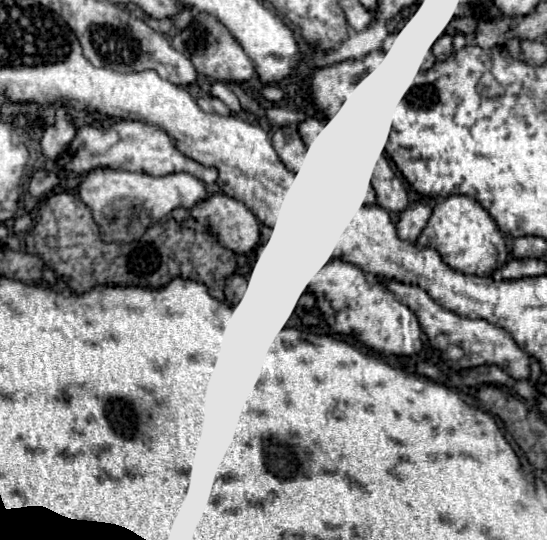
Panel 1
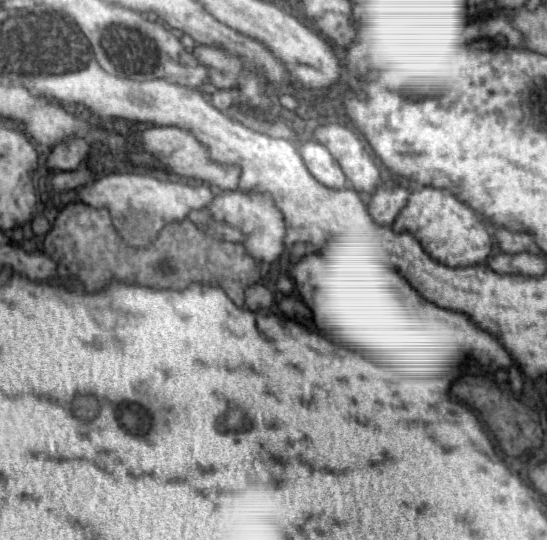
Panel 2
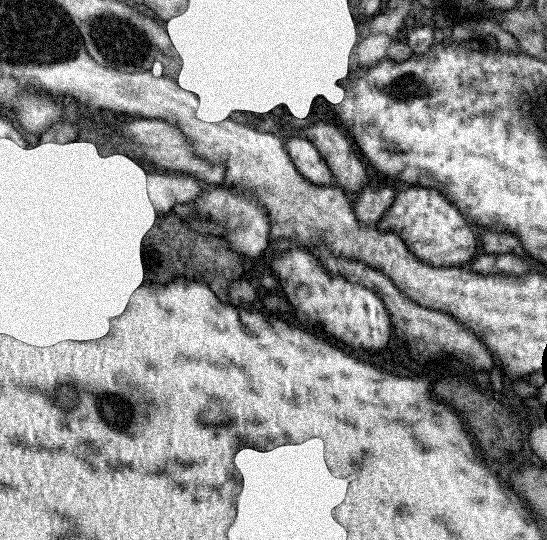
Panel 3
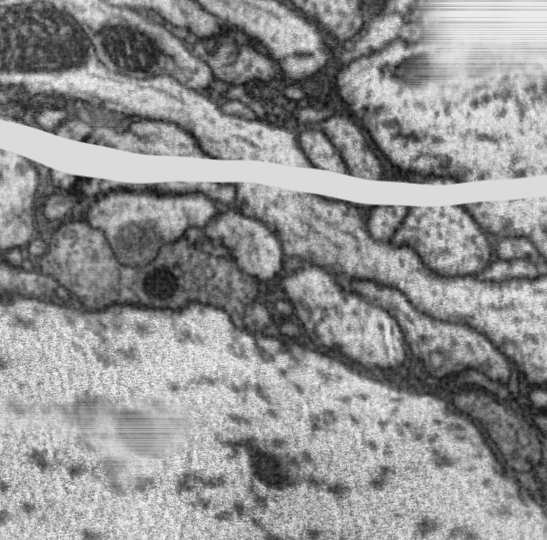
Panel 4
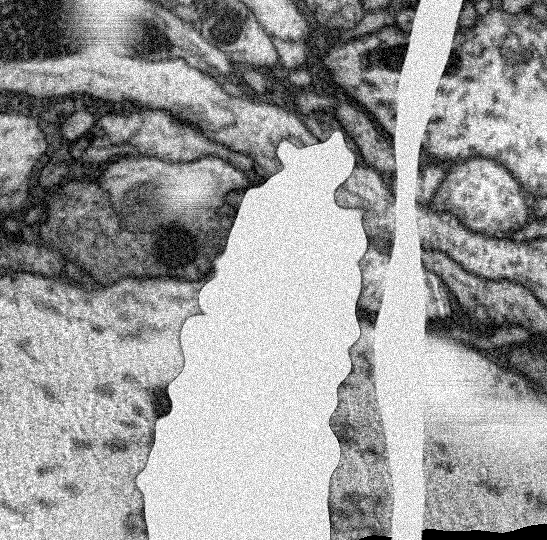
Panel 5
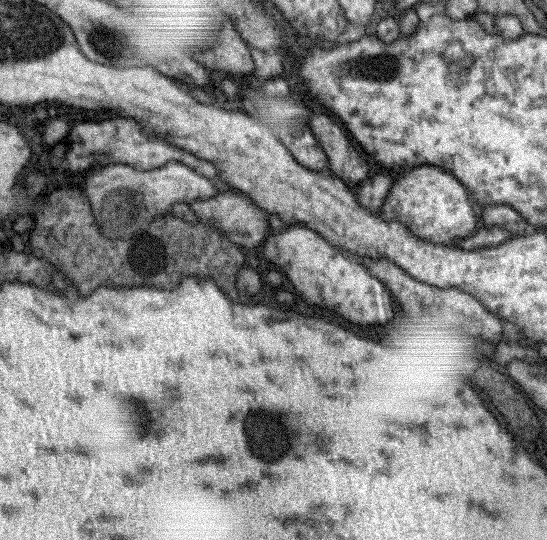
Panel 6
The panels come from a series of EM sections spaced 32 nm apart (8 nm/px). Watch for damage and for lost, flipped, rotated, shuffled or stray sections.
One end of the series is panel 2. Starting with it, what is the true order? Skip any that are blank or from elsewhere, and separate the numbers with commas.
2, 3, 4, 1, 5, 6

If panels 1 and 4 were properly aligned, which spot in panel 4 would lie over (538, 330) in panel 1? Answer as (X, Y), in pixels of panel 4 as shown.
(518, 331)

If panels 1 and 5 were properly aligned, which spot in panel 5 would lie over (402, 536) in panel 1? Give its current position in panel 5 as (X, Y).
(445, 503)

